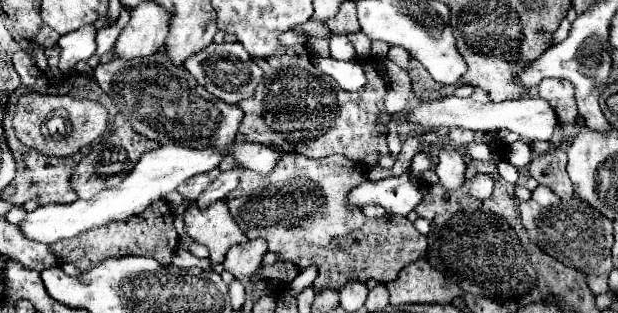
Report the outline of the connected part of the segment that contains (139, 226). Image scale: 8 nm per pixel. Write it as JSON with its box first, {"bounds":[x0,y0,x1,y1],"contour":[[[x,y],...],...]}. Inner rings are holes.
{"bounds":[50,199,178,271],"contour":[[[160,199],[158,203],[152,203],[142,215],[124,219],[124,221],[114,221],[104,227],[96,227],[90,231],[84,231],[82,235],[66,241],[58,241],[50,245],[50,251],[62,261],[62,263],[72,263],[78,267],[78,271],[88,271],[92,269],[98,261],[106,257],[122,257],[122,255],[142,255],[142,257],[152,257],[160,261],[162,265],[168,265],[176,247],[178,247],[178,233],[174,229],[174,215],[170,205]]]}

